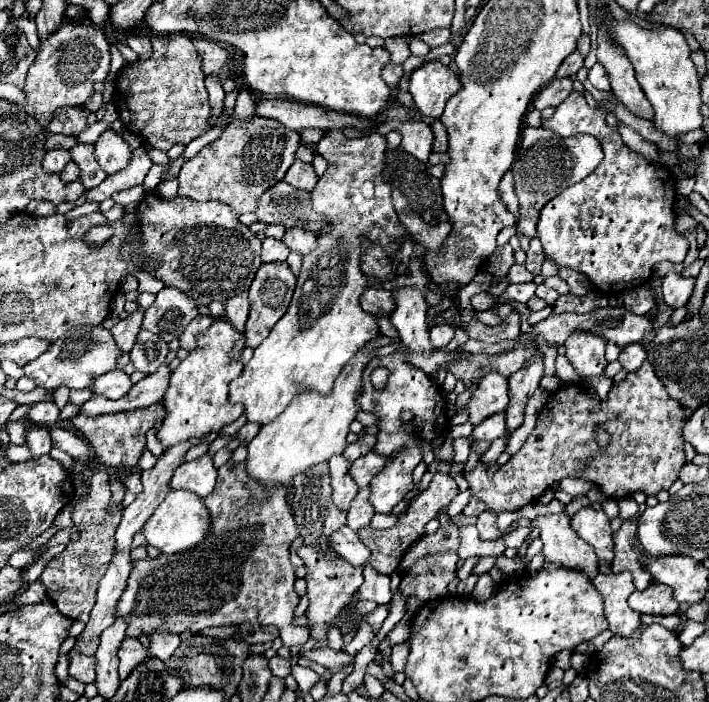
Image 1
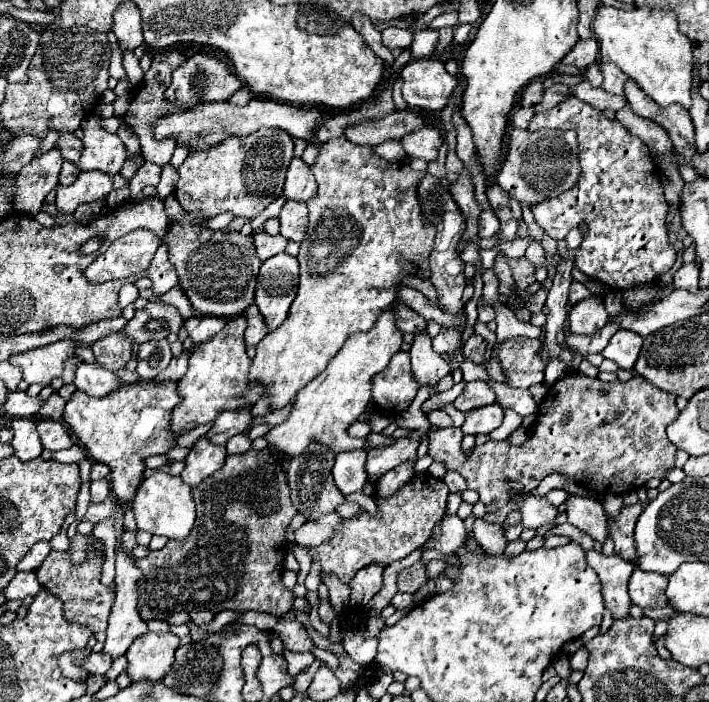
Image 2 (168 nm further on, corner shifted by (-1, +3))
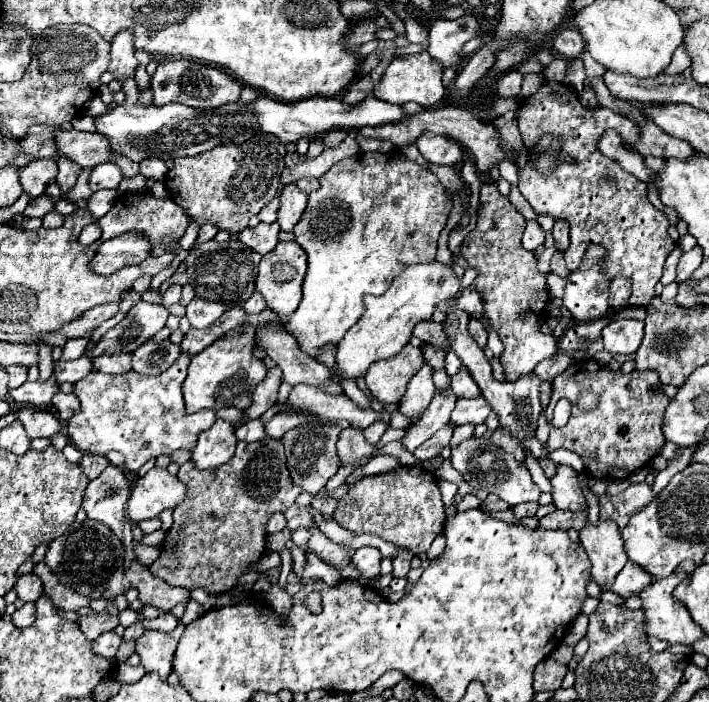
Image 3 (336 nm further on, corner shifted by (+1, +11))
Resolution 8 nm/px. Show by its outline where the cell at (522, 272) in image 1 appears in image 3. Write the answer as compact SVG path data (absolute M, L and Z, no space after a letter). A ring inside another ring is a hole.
M495 182L481 184L481 214L477 218L475 230L463 240L461 254L479 270L473 288L483 296L483 316L491 322L499 334L505 350L501 354L503 374L507 382L531 374L539 362L553 358L557 354L557 342L553 334L541 334L539 326L545 320L545 308L549 300L545 276L537 270L537 258L533 252L523 250L521 234L525 230L525 218L515 210L515 206L501 196Z

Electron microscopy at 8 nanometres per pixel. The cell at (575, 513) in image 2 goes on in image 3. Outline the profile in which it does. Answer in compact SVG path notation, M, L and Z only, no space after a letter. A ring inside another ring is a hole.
M559 466L557 474L551 478L551 486L553 486L555 508L569 510L569 512L585 512L589 508L573 468Z

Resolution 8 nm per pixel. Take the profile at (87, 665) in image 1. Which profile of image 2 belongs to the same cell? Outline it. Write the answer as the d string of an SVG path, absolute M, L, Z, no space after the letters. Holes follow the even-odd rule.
M91 652L83 666L93 676L105 676L105 672L111 668L111 664L113 664L113 658L105 656L105 652Z

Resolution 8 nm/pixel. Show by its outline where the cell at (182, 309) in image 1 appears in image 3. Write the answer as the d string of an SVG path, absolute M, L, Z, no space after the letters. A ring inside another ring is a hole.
M143 300L137 302L115 328L103 334L91 358L99 356L99 352L117 352L117 350L133 352L143 342L147 342L153 334L157 334L165 326L167 318L169 318L169 310L165 306Z

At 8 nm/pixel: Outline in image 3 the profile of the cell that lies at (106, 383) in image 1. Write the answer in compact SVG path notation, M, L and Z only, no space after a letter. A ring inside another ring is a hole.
M87 356L69 362L55 362L55 378L57 382L79 382L93 370L93 362Z

